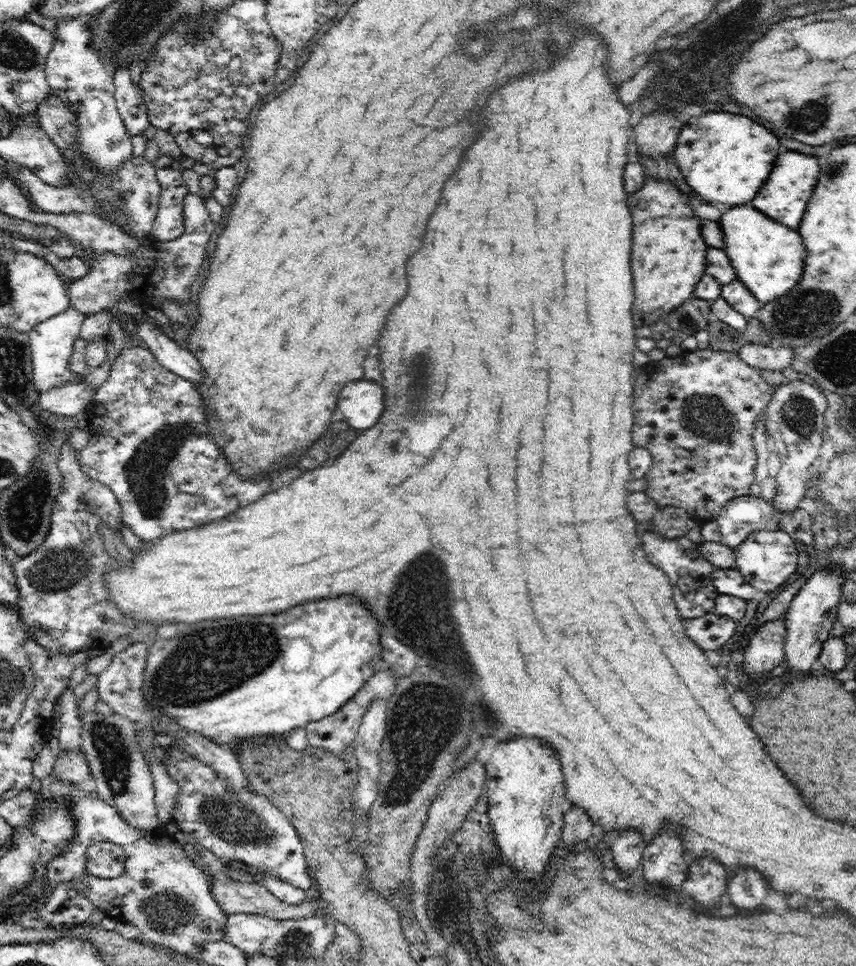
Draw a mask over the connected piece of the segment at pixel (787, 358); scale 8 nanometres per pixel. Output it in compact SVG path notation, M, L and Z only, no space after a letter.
M746 343L738 352L740 359L746 362L749 366L766 369L769 371L781 371L791 365L792 350L790 347L778 347L778 349L771 345L764 346L760 343Z

